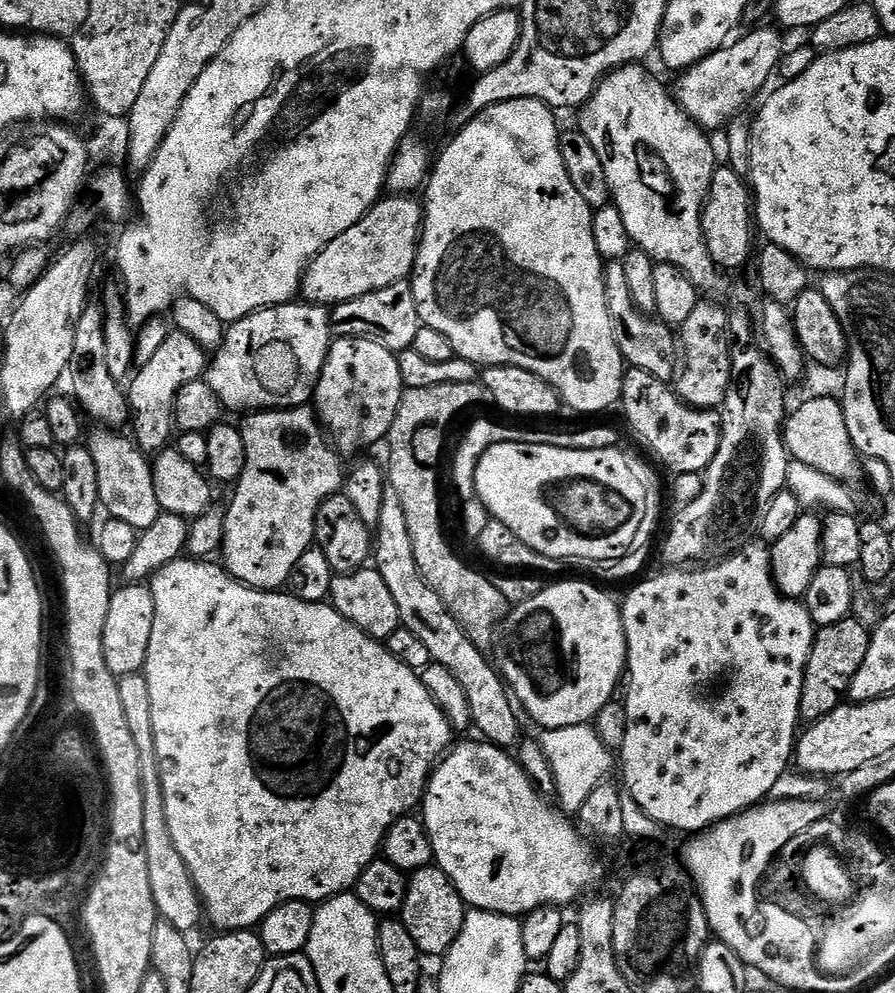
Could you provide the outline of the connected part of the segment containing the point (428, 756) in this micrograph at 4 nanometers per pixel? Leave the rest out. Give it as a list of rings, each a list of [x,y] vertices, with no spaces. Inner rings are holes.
[[[181,558],[162,566],[155,576],[151,577],[150,587],[154,594],[154,630],[150,630],[150,650],[146,650],[143,673],[150,686],[150,714],[154,718],[154,750],[156,759],[160,761],[160,781],[166,802],[166,822],[170,822],[170,834],[174,838],[174,846],[178,846],[178,854],[182,854],[192,875],[192,881],[195,882],[196,889],[200,891],[200,899],[207,919],[209,921],[212,919],[216,930],[243,932],[255,929],[266,918],[266,914],[270,914],[270,910],[274,910],[280,904],[291,900],[323,902],[329,900],[331,896],[339,896],[341,892],[355,889],[362,870],[366,870],[366,866],[370,866],[370,862],[381,855],[382,845],[390,826],[394,826],[394,822],[398,822],[400,816],[409,815],[415,809],[412,807],[415,804],[417,807],[423,801],[424,790],[428,787],[428,777],[432,775],[432,769],[437,761],[449,751],[454,740],[454,733],[446,714],[436,705],[434,698],[430,698],[430,690],[426,690],[417,672],[410,666],[402,666],[402,662],[398,662],[398,658],[391,656],[381,641],[373,640],[358,626],[342,618],[342,614],[338,614],[338,610],[332,607],[331,603],[307,604],[298,597],[285,594],[280,590],[251,588],[249,584],[234,579],[219,563],[216,563],[217,565],[212,563],[216,562]]]

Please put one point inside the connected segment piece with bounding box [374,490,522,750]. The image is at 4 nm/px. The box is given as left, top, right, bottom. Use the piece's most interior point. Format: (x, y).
(421, 611)

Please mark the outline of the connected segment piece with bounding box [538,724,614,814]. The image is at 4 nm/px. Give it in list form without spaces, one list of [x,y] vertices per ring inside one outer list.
[[[588,724],[566,726],[565,728],[549,728],[539,733],[538,739],[550,766],[554,770],[557,789],[564,792],[564,800],[568,803],[567,811],[579,813],[580,804],[586,802],[590,790],[598,786],[601,780],[609,779],[608,771],[614,764],[614,756],[608,753],[606,745],[600,741],[598,733]]]

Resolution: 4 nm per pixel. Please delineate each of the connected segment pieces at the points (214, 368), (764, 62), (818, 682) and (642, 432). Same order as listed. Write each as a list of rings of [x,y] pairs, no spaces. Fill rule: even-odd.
[[[289,302],[251,312],[225,331],[224,341],[216,349],[206,369],[208,385],[214,394],[218,394],[225,409],[237,408],[240,414],[299,408],[313,399],[333,339],[329,309],[318,304]]]
[[[753,27],[741,40],[733,39],[717,52],[702,58],[702,62],[693,68],[683,69],[679,73],[680,81],[674,87],[674,99],[680,105],[681,112],[685,112],[705,132],[715,134],[719,128],[720,131],[727,129],[779,69],[786,45],[775,27],[764,27]]]
[[[855,618],[834,622],[834,626],[826,626],[817,631],[802,682],[801,721],[826,718],[826,714],[845,703],[850,682],[854,674],[858,674],[858,666],[862,666],[862,658],[866,658],[866,650],[871,641],[869,629]]]
[[[629,367],[624,373],[620,404],[624,420],[632,436],[648,452],[653,452],[672,474],[698,472],[703,474],[714,462],[720,445],[721,413],[685,404],[665,381],[646,374],[646,370]]]

